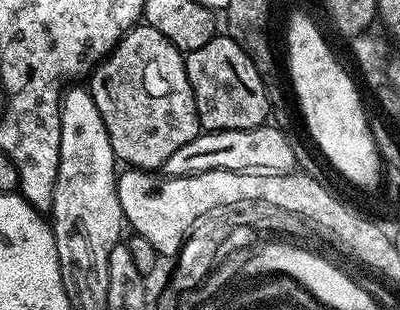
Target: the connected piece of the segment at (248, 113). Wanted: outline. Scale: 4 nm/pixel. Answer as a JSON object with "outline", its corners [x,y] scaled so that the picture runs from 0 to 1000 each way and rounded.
{"outline":[[[568,110],[538,113],[535,126],[520,132],[510,148],[500,148],[500,161],[480,161],[463,171],[465,184],[465,235],[470,239],[470,265],[480,277],[485,294],[485,313],[490,316],[490,355],[495,358],[498,403],[518,426],[560,426],[570,419],[620,419],[623,413],[645,413],[650,403],[668,397],[670,374],[665,358],[673,355],[675,335],[665,326],[665,271],[655,261],[655,245],[645,235],[648,210],[640,203],[638,184],[623,168],[613,168],[583,119]]]}

